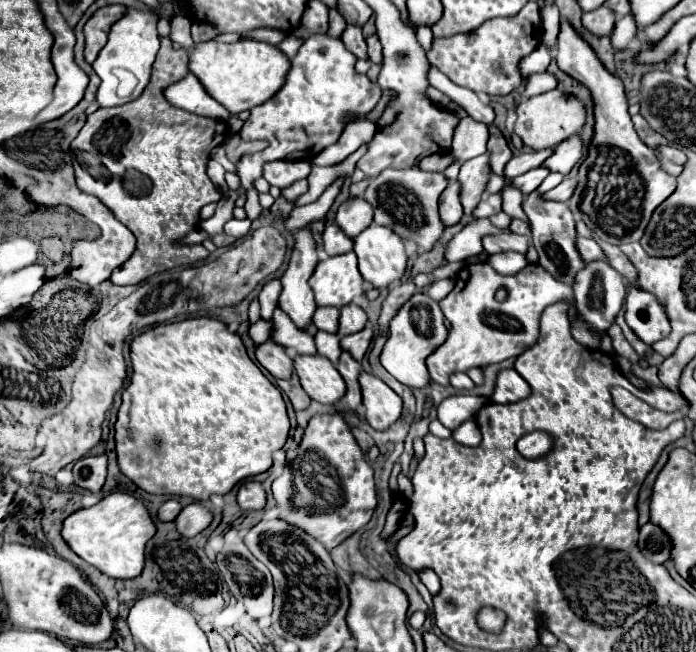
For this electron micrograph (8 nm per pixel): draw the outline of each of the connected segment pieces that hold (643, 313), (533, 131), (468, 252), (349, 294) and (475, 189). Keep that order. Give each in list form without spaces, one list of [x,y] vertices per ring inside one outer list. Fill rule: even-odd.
[[[638,286],[628,288],[626,296],[626,324],[648,346],[670,334],[670,322],[660,302]]]
[[[552,90],[540,96],[532,96],[526,102],[518,104],[516,122],[514,122],[512,132],[522,138],[524,146],[530,146],[532,150],[544,150],[576,134],[582,124],[584,124],[584,104],[578,102],[574,96],[568,96],[560,90]]]
[[[472,218],[448,244],[444,250],[444,258],[448,262],[466,262],[474,256],[478,256],[482,248],[482,238],[490,234],[500,234],[510,230],[496,228],[488,218]]]
[[[354,252],[342,256],[324,258],[318,262],[310,286],[314,290],[318,306],[342,308],[354,298],[364,294],[364,278],[358,270],[358,258]]]
[[[488,153],[472,158],[462,164],[460,174],[458,174],[458,182],[460,182],[460,202],[464,206],[466,216],[472,216],[476,204],[480,202],[490,172]]]

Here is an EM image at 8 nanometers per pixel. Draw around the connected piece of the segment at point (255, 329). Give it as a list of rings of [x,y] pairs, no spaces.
[[[260,318],[258,322],[250,324],[250,338],[252,338],[256,344],[262,344],[262,342],[266,342],[266,340],[270,338],[270,330],[272,330],[272,322]]]

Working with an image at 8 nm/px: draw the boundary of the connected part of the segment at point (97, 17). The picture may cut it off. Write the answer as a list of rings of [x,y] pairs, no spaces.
[[[114,4],[100,8],[84,26],[84,36],[86,36],[86,50],[84,58],[88,64],[92,64],[100,52],[100,40],[108,38],[108,32],[114,22],[122,18],[124,10],[118,10]]]

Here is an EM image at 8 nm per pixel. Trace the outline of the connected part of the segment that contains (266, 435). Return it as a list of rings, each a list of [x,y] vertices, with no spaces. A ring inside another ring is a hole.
[[[186,318],[180,322],[164,324],[158,330],[150,328],[136,336],[130,346],[130,358],[134,374],[130,378],[130,386],[122,394],[122,406],[118,410],[116,420],[116,452],[118,452],[118,466],[124,476],[128,476],[138,488],[150,494],[170,494],[170,496],[192,496],[194,500],[206,500],[210,494],[226,494],[230,492],[240,480],[266,472],[272,466],[272,452],[280,450],[288,438],[290,420],[286,414],[286,404],[280,390],[262,374],[262,370],[248,358],[246,348],[236,332],[230,332],[228,326],[214,318]]]

